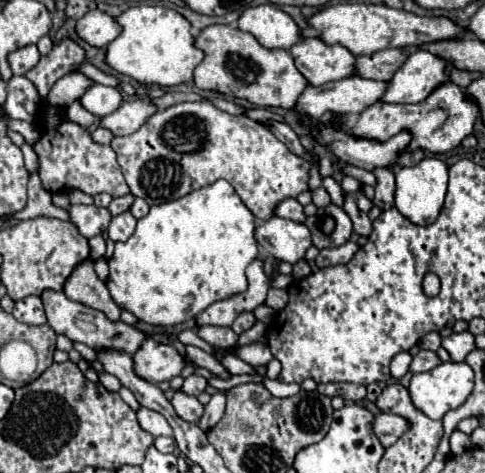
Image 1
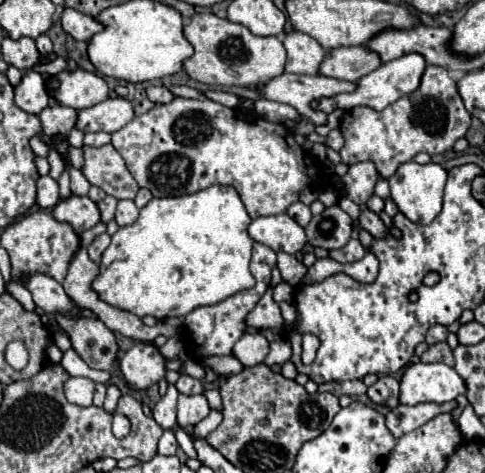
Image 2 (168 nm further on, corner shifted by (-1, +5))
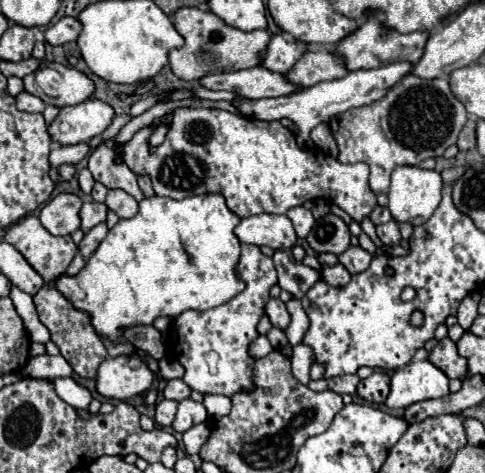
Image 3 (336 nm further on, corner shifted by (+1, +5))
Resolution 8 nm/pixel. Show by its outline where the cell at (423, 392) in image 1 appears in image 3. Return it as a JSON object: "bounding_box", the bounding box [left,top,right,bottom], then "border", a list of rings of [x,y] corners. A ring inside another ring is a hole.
{"bounding_box":[386,361,450,409],"border":[[[430,361],[408,363],[392,375],[386,405],[390,409],[406,409],[408,405],[418,401],[440,399],[450,393],[448,385],[450,379],[446,377],[446,373]]]}

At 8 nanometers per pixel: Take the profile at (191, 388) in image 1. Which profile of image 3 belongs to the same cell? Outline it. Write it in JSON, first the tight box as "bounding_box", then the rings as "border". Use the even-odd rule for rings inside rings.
{"bounding_box":[164,379,192,401],"border":[[[172,379],[168,381],[166,389],[164,389],[164,397],[166,399],[174,399],[174,401],[182,401],[182,399],[188,399],[192,393],[192,389],[182,381],[182,379]]]}

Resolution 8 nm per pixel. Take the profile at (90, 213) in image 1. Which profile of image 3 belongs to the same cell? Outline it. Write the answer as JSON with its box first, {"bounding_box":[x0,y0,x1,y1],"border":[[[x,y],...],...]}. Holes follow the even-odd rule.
{"bounding_box":[40,193,82,235],"border":[[[60,193],[40,211],[42,225],[52,235],[70,235],[80,227],[82,199],[72,193]]]}

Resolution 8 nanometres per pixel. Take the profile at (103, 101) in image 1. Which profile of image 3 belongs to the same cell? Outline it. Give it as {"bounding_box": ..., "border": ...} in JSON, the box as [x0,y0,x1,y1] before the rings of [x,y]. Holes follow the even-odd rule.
{"bounding_box":[24,63,94,107],"border":[[[44,63],[34,75],[24,79],[24,87],[38,95],[46,105],[70,107],[94,95],[94,81],[74,67],[60,63]]]}

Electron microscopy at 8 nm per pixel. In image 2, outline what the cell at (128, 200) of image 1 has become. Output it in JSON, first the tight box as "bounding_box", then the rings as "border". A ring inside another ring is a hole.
{"bounding_box":[96,197,118,223],"border":[[[106,197],[104,201],[96,203],[96,205],[98,205],[98,209],[100,209],[100,221],[102,221],[102,223],[108,223],[108,221],[112,221],[112,219],[114,219],[116,203],[118,203],[118,201],[116,201],[114,197]]]}

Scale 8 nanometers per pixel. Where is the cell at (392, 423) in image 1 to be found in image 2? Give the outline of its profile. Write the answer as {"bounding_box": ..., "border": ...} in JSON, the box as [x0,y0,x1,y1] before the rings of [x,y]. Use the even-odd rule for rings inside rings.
{"bounding_box":[386,401,456,437],"border":[[[456,401],[450,403],[418,403],[418,405],[398,405],[386,415],[386,427],[394,433],[394,437],[402,437],[426,421],[434,419],[440,413],[450,413],[456,407]]]}

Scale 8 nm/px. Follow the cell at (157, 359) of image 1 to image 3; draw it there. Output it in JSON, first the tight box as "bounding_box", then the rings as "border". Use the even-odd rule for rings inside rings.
{"bounding_box":[96,355,154,401],"border":[[[138,355],[106,357],[98,367],[96,389],[108,399],[126,401],[150,389],[154,373]]]}

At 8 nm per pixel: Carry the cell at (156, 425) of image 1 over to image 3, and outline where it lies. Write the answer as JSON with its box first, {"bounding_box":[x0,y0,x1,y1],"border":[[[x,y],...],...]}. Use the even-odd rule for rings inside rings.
{"bounding_box":[154,399,178,427],"border":[[[162,399],[156,403],[156,417],[154,419],[160,427],[172,425],[174,415],[176,415],[176,405],[178,405],[176,401],[168,401],[168,399]]]}

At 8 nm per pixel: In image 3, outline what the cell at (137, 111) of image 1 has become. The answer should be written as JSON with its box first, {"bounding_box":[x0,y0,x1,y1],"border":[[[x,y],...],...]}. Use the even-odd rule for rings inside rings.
{"bounding_box":[48,99,114,145],"border":[[[88,99],[80,105],[60,109],[60,115],[48,127],[52,141],[60,145],[76,145],[100,135],[114,119],[114,109],[100,101]]]}

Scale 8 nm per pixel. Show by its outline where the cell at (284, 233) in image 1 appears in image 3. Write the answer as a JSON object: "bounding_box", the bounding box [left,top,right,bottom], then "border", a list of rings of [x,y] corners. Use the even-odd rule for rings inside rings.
{"bounding_box":[234,215,296,251],"border":[[[252,215],[240,221],[234,229],[242,243],[252,245],[268,245],[274,251],[290,249],[296,245],[296,233],[292,229],[292,221],[286,215]]]}

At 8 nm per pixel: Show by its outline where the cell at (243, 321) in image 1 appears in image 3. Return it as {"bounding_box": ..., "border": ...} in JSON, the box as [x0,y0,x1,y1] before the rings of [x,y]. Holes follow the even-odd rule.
{"bounding_box":[264,299,290,329],"border":[[[268,299],[268,305],[264,307],[264,313],[268,315],[268,319],[274,327],[286,329],[288,323],[290,323],[290,315],[286,311],[286,305],[280,299]]]}

